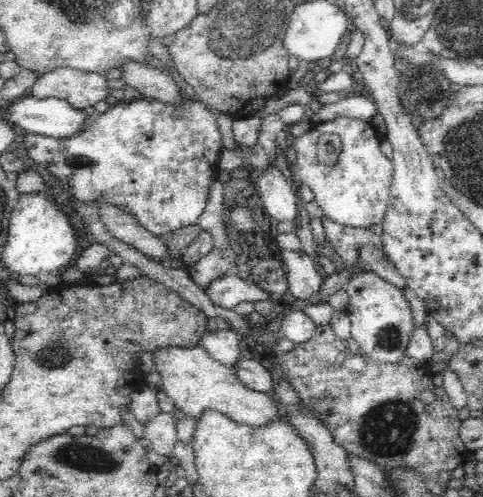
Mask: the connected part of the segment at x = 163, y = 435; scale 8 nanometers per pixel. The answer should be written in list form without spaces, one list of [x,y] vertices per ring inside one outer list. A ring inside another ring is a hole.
[[[159,412],[157,416],[149,418],[144,425],[144,438],[150,442],[150,446],[163,456],[170,456],[175,442],[178,441],[175,416],[173,413]]]

